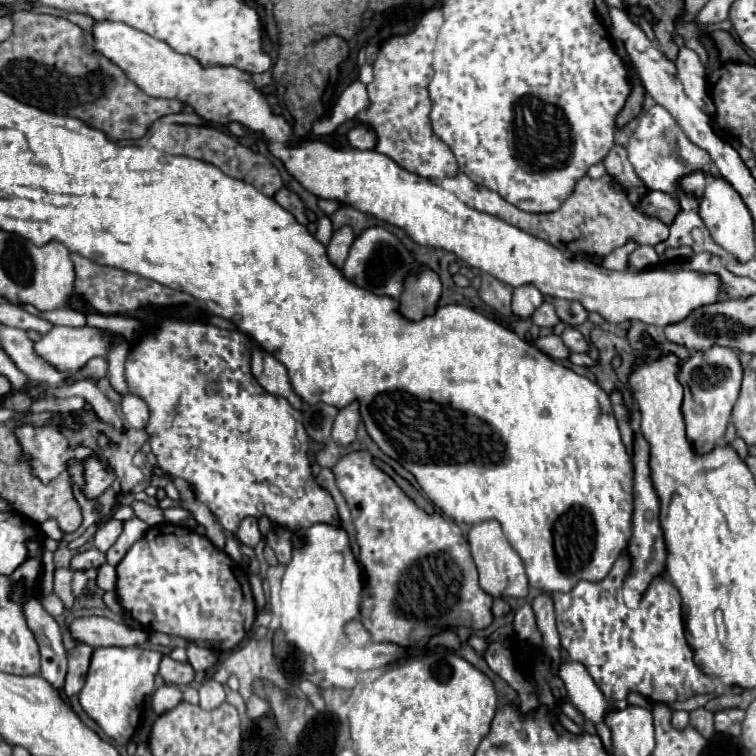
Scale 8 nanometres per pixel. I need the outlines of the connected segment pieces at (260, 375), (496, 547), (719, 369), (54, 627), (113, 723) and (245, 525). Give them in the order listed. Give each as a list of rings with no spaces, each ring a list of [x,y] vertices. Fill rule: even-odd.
[[[254,347],[254,351],[252,351],[252,375],[256,375],[256,381],[268,393],[272,393],[276,397],[284,397],[292,403],[292,407],[300,409],[302,399],[294,393],[286,367],[278,359],[274,359],[266,351],[262,351],[260,347]]]
[[[484,521],[484,523],[472,525],[468,533],[468,543],[472,549],[472,559],[480,573],[480,587],[488,595],[492,597],[526,597],[528,595],[528,579],[526,579],[524,563],[520,555],[510,547],[498,521]]]
[[[710,347],[704,351],[704,355],[702,351],[696,351],[688,361],[680,365],[678,381],[682,381],[684,387],[682,415],[686,423],[686,437],[698,455],[706,455],[716,445],[720,445],[720,439],[724,439],[732,407],[740,393],[742,367],[738,355],[728,347]]]
[[[38,599],[24,601],[28,627],[32,627],[42,655],[42,677],[62,691],[66,677],[66,649],[62,645],[62,631],[52,615],[44,611]]]
[[[100,647],[92,653],[86,683],[80,691],[80,705],[114,741],[124,745],[132,737],[140,719],[144,695],[154,691],[160,659],[162,655],[158,651],[146,651],[142,647]]]
[[[246,517],[242,523],[240,523],[240,529],[238,529],[238,533],[236,533],[236,537],[238,537],[238,541],[240,543],[244,543],[244,545],[248,545],[248,547],[256,547],[256,543],[260,541],[260,531],[258,531],[258,521],[254,519],[254,517]]]

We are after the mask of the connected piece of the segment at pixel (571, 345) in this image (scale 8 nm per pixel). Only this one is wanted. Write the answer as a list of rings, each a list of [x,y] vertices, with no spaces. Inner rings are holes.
[[[566,327],[566,331],[562,333],[562,339],[564,339],[568,349],[572,349],[576,353],[588,353],[588,343],[586,343],[586,339],[582,337],[582,333],[578,329]]]

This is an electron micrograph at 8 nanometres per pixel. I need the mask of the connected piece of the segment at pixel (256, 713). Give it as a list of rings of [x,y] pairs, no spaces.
[[[252,697],[252,699],[248,701],[248,715],[250,715],[252,719],[258,719],[258,717],[262,717],[262,715],[266,715],[266,713],[270,713],[270,705],[268,705],[264,699]]]

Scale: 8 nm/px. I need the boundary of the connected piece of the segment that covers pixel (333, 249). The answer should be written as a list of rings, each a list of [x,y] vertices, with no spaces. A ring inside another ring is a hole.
[[[344,225],[344,227],[340,227],[338,231],[334,231],[334,235],[332,235],[332,239],[330,239],[330,243],[328,243],[326,249],[328,249],[330,261],[332,261],[338,269],[344,265],[352,241],[354,241],[354,231],[352,231],[352,227]]]

